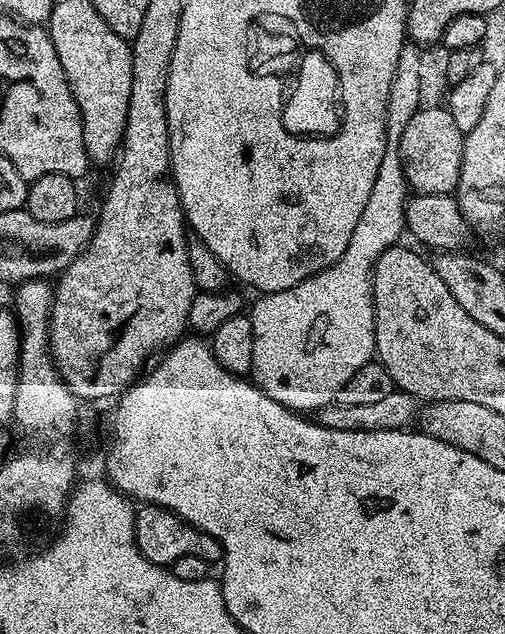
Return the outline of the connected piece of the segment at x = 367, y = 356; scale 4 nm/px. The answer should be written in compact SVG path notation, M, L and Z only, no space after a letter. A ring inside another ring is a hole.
M409 42L399 54L399 62L391 78L391 94L387 94L387 138L383 162L379 162L375 186L371 186L367 206L363 206L363 214L359 214L359 222L351 234L351 242L347 242L347 250L343 250L343 254L334 264L299 282L299 286L258 295L258 300L253 304L253 312L251 311L249 316L251 326L255 330L252 379L257 387L262 388L271 398L275 398L275 402L292 408L295 412L313 414L317 409L334 403L339 390L343 390L345 383L351 379L351 374L355 374L355 370L367 366L374 359L377 347L373 309L373 267L379 254L394 247L400 241L397 239L406 231L405 205L411 196L411 189L403 174L399 138L403 136L403 126L407 126L407 122L411 122L411 118L415 118L415 114L423 106L421 52L422 49L418 45Z

